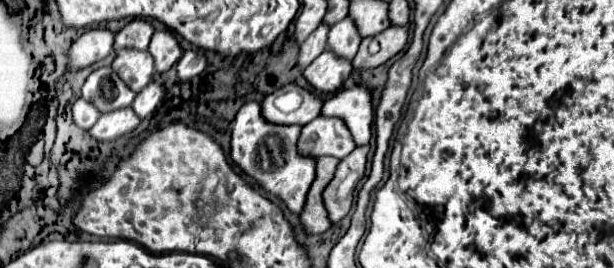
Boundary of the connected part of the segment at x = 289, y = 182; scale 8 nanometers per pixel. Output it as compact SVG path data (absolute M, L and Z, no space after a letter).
M245 104L231 122L231 160L241 174L259 182L271 196L277 196L287 212L299 214L305 204L305 194L315 178L315 160L297 154L297 138L301 126L275 126L263 120L261 104Z

